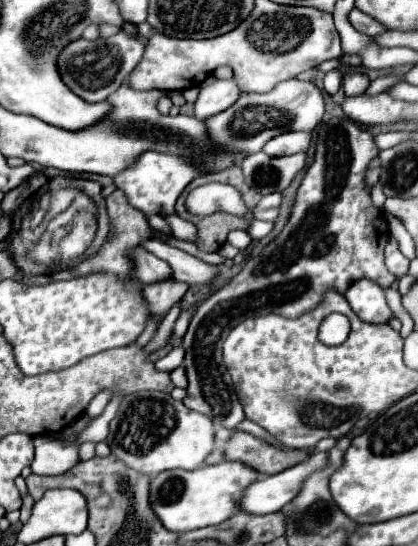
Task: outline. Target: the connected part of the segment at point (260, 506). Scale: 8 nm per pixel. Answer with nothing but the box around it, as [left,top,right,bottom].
[240,451,330,515]

